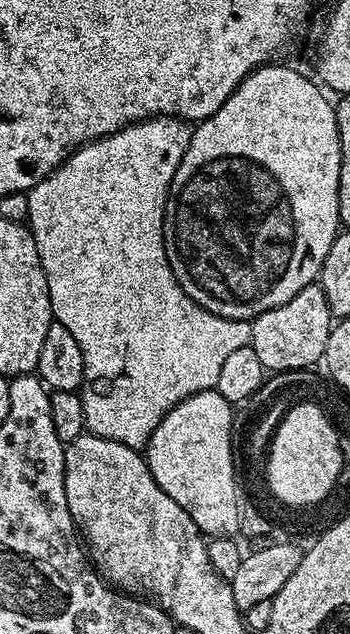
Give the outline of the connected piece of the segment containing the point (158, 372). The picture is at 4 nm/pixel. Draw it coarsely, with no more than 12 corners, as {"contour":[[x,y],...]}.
{"contour":[[150,117],[26,193],[89,432],[145,450],[250,321],[178,286],[191,126]]}

